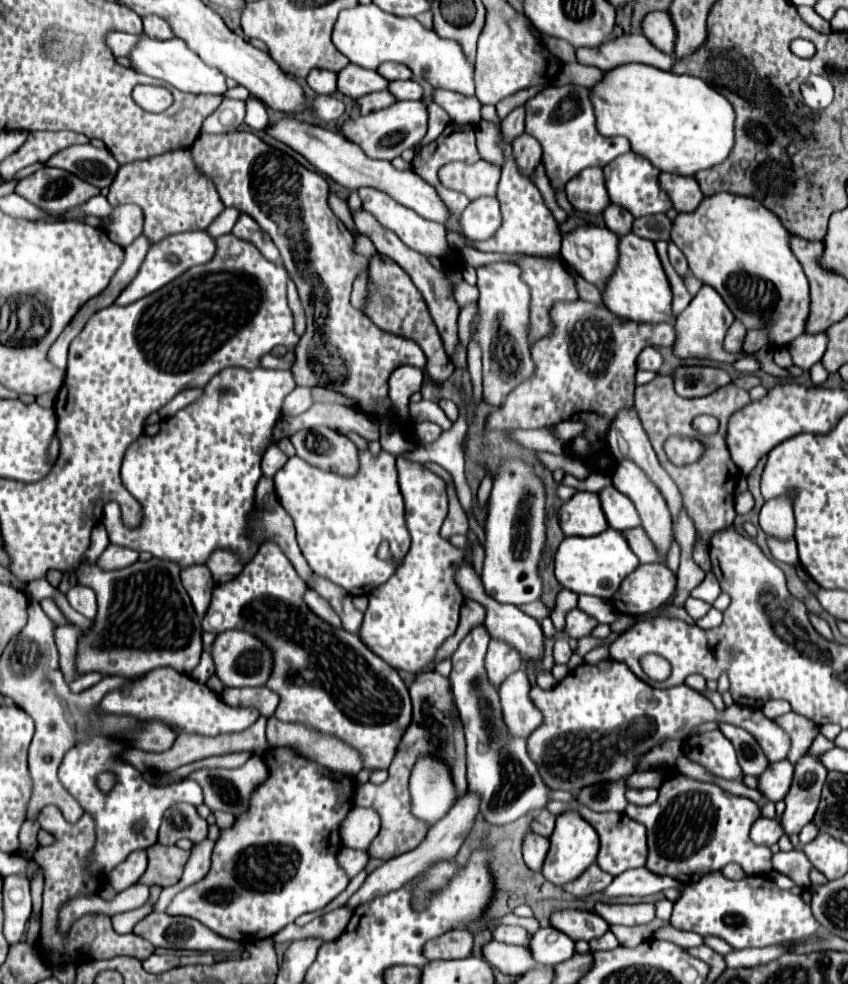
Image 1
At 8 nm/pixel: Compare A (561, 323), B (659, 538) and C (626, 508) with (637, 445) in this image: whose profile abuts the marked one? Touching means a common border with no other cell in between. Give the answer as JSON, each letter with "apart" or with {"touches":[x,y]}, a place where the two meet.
{"A":{"touches":[611,427]},"B":{"touches":[651,483]},"C":"apart"}

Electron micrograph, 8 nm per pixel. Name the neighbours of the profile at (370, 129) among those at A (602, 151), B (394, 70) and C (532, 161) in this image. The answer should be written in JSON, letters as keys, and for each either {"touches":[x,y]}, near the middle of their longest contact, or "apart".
{"A":"apart","B":"apart","C":"apart"}

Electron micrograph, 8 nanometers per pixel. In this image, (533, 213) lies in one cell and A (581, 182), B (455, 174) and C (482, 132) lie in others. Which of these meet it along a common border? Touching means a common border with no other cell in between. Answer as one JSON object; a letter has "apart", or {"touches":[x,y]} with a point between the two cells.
{"A":"apart","B":{"touches":[498,182]},"C":{"touches":[498,139]}}

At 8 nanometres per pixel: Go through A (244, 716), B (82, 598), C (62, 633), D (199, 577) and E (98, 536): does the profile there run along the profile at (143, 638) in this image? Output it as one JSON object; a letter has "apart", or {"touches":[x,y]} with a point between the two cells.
{"A":{"touches":[161,667]},"B":{"touches":[95,597]},"C":{"touches":[75,653]},"D":{"touches":[188,595]},"E":{"touches":[88,563]}}

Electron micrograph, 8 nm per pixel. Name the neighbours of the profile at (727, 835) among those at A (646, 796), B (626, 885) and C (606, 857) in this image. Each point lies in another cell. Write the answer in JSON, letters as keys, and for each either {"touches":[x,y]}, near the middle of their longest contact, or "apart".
{"A":{"touches":[647,804]},"B":{"touches":[664,874]},"C":{"touches":[646,834]}}

